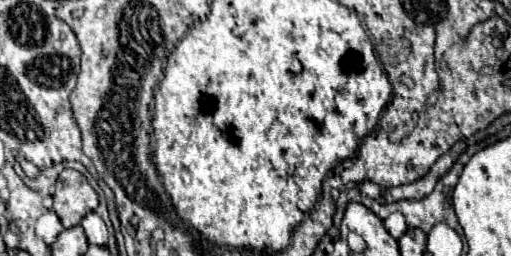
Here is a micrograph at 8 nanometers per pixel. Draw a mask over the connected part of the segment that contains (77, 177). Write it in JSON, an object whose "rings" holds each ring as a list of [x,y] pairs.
{"rings":[[[66,168],[56,182],[54,192],[54,212],[58,214],[64,228],[72,228],[80,224],[80,220],[96,210],[98,206],[98,194],[88,184],[88,180],[76,172]]]}

